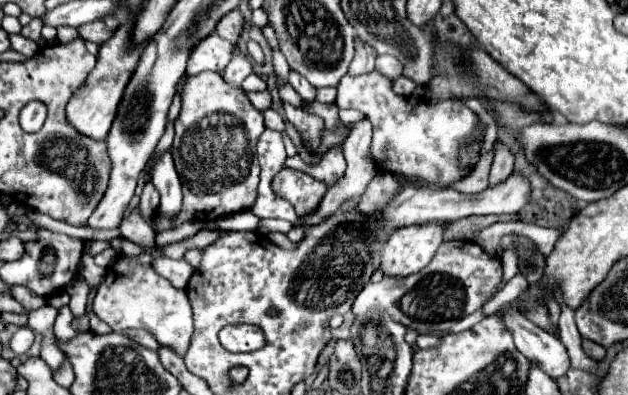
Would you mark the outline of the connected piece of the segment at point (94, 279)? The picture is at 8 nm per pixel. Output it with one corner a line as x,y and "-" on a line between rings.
86,251
82,253
80,265
82,265
80,275
86,279
86,283
88,283
90,287
98,287
98,285
102,283
102,277
106,275
106,269
100,269
100,267
94,263
94,259
92,259

